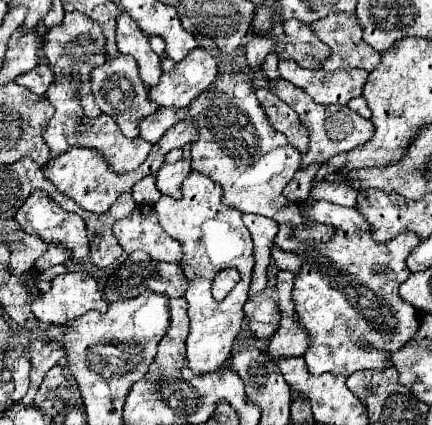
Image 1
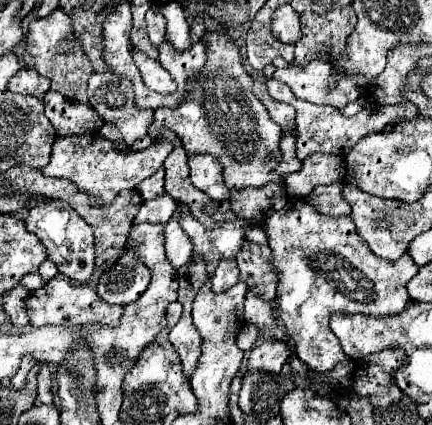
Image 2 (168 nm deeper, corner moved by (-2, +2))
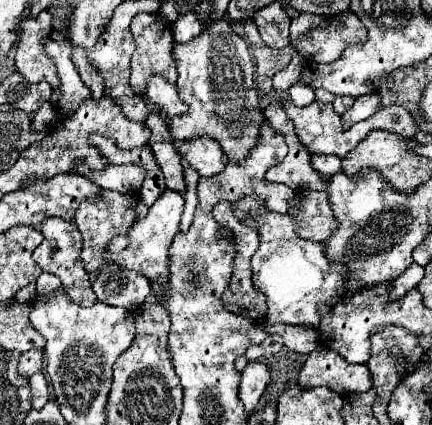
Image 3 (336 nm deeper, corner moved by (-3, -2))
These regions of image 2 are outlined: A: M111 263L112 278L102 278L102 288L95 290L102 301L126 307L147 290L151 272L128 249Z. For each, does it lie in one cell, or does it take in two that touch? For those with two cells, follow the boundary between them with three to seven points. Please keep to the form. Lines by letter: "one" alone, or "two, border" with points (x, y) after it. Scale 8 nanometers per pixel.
A: one

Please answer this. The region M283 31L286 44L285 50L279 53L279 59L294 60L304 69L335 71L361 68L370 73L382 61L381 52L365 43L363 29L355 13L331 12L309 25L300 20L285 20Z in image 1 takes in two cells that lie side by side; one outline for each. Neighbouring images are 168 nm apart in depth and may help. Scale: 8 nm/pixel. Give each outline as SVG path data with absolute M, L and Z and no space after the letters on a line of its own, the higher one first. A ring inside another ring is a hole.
M331 12L320 20L315 20L309 24L310 29L322 40L324 45L329 47L329 57L322 65L326 71L350 70L361 68L372 72L382 61L381 52L369 47L363 38L363 29L355 13Z
M285 20L283 23L285 50L279 53L279 59L294 60L302 68L320 70L329 57L329 47L315 35L308 24L300 20Z

